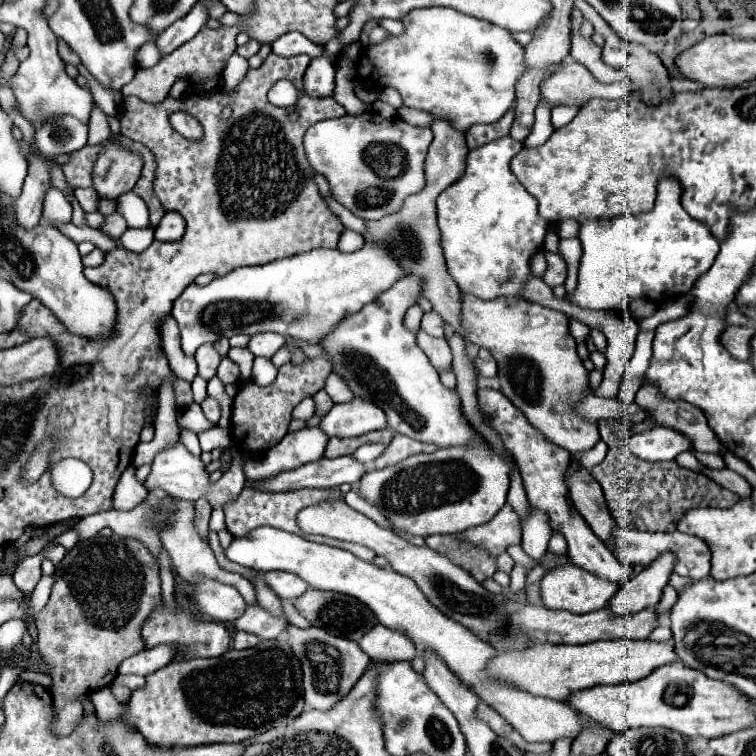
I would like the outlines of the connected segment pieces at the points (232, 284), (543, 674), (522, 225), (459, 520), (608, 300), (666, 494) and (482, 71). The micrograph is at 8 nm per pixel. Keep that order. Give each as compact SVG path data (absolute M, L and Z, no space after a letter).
M328 198L326 202L332 212L342 218L340 222L346 228L364 234L364 248L352 254L318 248L264 266L236 268L226 276L214 278L208 286L190 284L172 304L172 316L178 322L186 356L194 356L204 342L216 342L222 336L232 338L234 334L252 336L256 332L278 332L286 338L322 344L324 336L328 336L340 320L358 312L408 274L408 270L394 260L384 242L376 242L368 236L366 220L354 216L334 198Z
M598 640L590 644L548 644L534 642L532 648L520 654L500 652L488 664L488 670L494 678L510 682L522 690L528 690L536 696L546 696L552 700L566 702L574 692L584 688L594 688L596 684L620 684L620 682L638 682L652 674L658 666L676 662L678 654L672 640L654 642L654 640Z
M510 136L496 142L488 142L478 150L470 150L466 158L464 176L448 186L438 196L438 228L440 228L440 246L444 252L448 274L454 278L462 294L476 296L480 300L494 298L524 298L522 292L528 280L534 276L530 270L530 258L536 254L538 244L544 242L548 224L538 214L536 198L520 186L518 178L510 170L512 158L522 150L522 142L512 140Z
M486 442L474 444L472 448L440 448L432 454L416 454L400 462L390 470L370 470L362 480L358 492L386 514L396 528L402 528L416 536L430 534L458 534L472 526L488 522L506 502L508 494L508 472L510 462L494 454Z
M662 176L658 182L656 204L650 212L636 216L616 216L616 218L596 218L580 224L578 238L582 242L582 258L578 270L578 286L570 298L570 302L592 308L592 310L614 310L626 308L624 302L628 298L650 298L660 302L664 296L682 296L686 294L696 278L712 266L718 254L718 242L710 234L708 226L700 220L692 220L688 212L682 208L682 186L674 176Z
M602 420L600 436L608 444L606 458L592 468L592 476L600 482L606 502L616 516L620 528L650 530L650 532L674 532L680 516L692 508L734 506L740 498L730 490L718 486L714 480L700 472L682 468L678 462L646 462L630 452L628 438L632 430L624 420Z
M454 8L412 10L402 18L402 22L406 26L406 34L390 36L388 42L380 42L366 50L364 60L368 64L358 68L362 82L372 86L376 82L380 88L396 88L404 100L404 106L442 116L462 132L466 132L472 124L490 124L500 120L514 104L514 86L528 70L528 66L524 62L524 48L508 30L492 26L492 22L462 14Z

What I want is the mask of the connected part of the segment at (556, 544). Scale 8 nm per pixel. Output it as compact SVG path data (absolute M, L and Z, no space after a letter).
M554 532L552 540L550 540L550 546L548 546L548 554L554 554L554 556L566 556L568 554L568 548L566 548L566 540Z

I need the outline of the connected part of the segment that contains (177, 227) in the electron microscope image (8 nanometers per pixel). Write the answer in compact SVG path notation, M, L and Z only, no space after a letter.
M166 212L162 222L154 228L154 236L156 236L156 240L162 240L162 242L180 240L184 234L184 226L186 226L186 222L178 212Z

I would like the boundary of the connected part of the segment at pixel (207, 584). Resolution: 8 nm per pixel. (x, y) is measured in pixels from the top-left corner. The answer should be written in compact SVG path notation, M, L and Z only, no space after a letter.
M200 580L194 584L194 602L200 606L202 614L216 622L234 622L244 610L246 602L234 586L220 584L216 580Z

